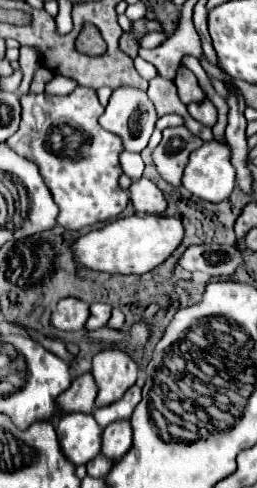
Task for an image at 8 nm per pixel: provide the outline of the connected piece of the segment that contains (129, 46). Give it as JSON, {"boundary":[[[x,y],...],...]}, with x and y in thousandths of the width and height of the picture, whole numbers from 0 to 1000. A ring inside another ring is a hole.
{"boundary":[[[479,70],[479,74],[463,78],[463,98],[471,98],[494,115],[510,115],[510,119],[525,119],[525,115],[533,115],[533,102],[541,102],[541,94],[525,90],[525,82],[518,82],[510,70]]]}

